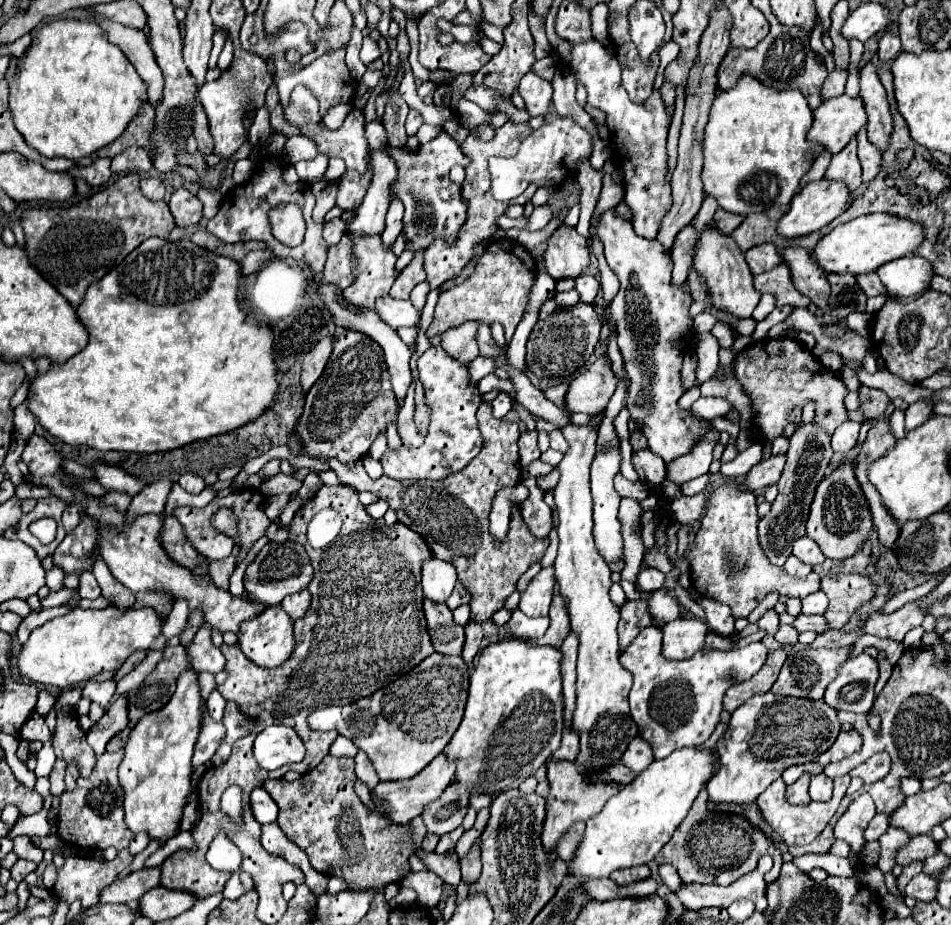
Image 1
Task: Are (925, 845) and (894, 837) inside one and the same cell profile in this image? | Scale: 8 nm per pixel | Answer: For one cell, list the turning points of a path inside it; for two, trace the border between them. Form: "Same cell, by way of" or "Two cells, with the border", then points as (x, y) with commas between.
Two cells, with the border (898, 863), (896, 859), (897, 852), (903, 846), (905, 846), (905, 844), (908, 844), (909, 840), (911, 840), (912, 837)

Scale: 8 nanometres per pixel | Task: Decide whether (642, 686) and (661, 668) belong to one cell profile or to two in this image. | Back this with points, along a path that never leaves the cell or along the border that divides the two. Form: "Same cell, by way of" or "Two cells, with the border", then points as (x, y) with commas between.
Same cell, by way of (655, 681)

